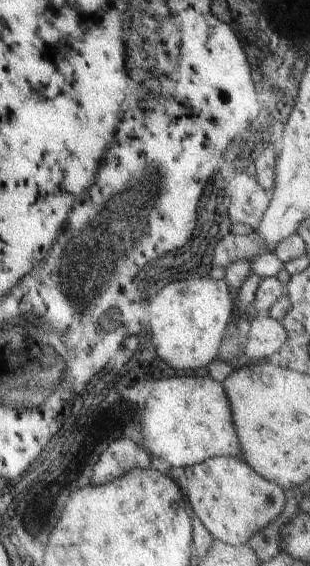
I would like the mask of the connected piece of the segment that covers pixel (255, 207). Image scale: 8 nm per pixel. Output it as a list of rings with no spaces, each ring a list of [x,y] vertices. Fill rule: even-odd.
[[[244,171],[234,173],[226,181],[228,181],[228,189],[231,191],[230,203],[227,208],[228,224],[243,223],[254,230],[269,204],[268,195]]]

